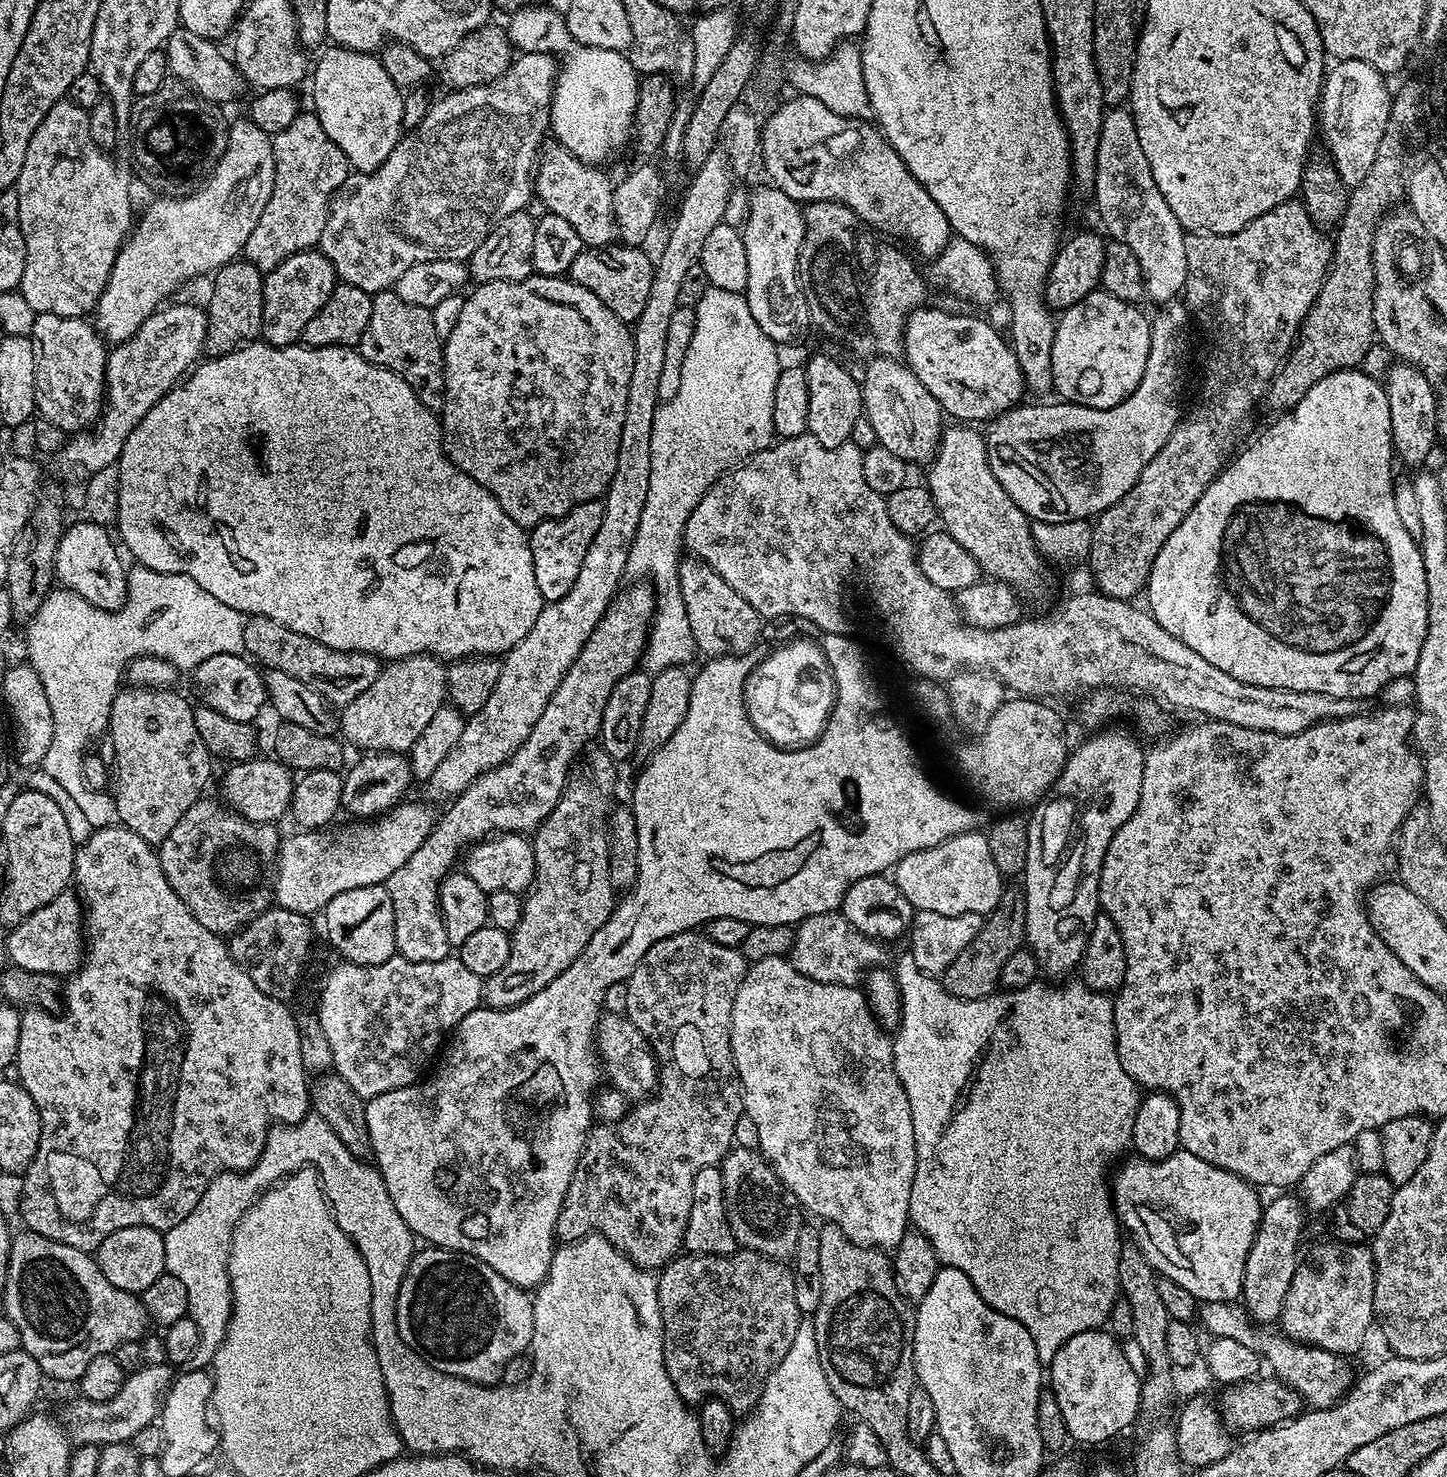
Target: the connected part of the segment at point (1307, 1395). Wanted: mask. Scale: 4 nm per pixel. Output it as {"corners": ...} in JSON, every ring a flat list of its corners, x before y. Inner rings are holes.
{"corners":[[1210,1302,1199,1309,1198,1320,1204,1323,1209,1337,1233,1339,1234,1342,1248,1347,1265,1365,1272,1367,1271,1375,1293,1388,1301,1401,1307,1402,1312,1408,1331,1408,1339,1404,1350,1389,1354,1387,1352,1368,1343,1355,1327,1352,1306,1344,1291,1340,1283,1331,1273,1330,1268,1326,1255,1323,1243,1307,1236,1302],[1276,1331,1276,1332,1272,1332]]}

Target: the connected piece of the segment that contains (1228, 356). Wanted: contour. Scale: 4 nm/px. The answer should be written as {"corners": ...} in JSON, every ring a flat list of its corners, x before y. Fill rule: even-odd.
{"corners":[[1296,198,1274,206,1274,210,1254,218,1254,222,1250,222,1246,227,1234,234,1222,234,1219,236,1209,232,1194,232,1185,235,1186,270,1188,273,1186,274,1182,300,1194,324,1200,327,1200,336,1204,339,1204,377,1200,380,1200,393,1196,396,1196,405,1189,412,1187,409,1186,415,1176,425,1176,429,1172,431,1170,438,1166,438,1162,450,1158,450,1158,454,1154,454,1151,462,1144,467,1138,482,1134,482,1131,490,1122,498,1118,498,1118,502,1114,502,1114,506,1110,506,1105,512,1101,512,1099,516,1095,517,1092,524,1092,549,1088,551,1086,564,1087,567,1092,569,1095,587,1104,596,1131,601,1133,598,1136,598,1132,596,1138,595,1139,592,1141,595,1145,591,1152,563,1154,558,1158,558,1158,550,1162,550,1166,538,1170,538,1170,534,1174,534,1174,530,1180,525,1182,518,1186,518,1186,514,1190,514,1190,510,1196,505,1198,498,1202,498,1204,491,1214,483,1217,476,1224,471,1229,463,1230,457,1233,455,1232,435,1239,430,1240,423,1248,416,1248,411,1259,400,1261,403,1265,399,1268,386,1272,383,1272,377,1276,375,1276,371,1282,367,1284,359,1291,352,1292,345,1295,344,1296,338,1300,334,1300,328,1304,324,1306,314,1314,306,1314,302,1320,293,1320,288,1324,285,1324,276,1328,273,1329,264,1332,263,1332,249,1334,247,1333,241,1329,237,1327,240,1324,236,1327,235,1316,227,1316,223,1310,218,1310,214,1305,210,1303,203]]}

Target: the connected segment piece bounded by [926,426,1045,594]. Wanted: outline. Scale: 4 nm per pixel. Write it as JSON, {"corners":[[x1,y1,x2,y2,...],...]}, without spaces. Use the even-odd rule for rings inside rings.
{"corners":[[950,426,943,429,943,435,940,438,938,449,936,454,932,457,930,463,927,465,928,469,928,481,926,481,926,487,928,492,932,495,933,504,936,507,938,513,939,523,942,525,943,531,950,534,950,538,954,538,954,542,958,542,958,546,962,546,962,550,966,550,966,554,973,556,978,562,981,573,985,577,1001,580,1006,582,1011,588,1016,589,1017,593,1025,594,1024,592,1036,592,1044,584,1044,564,1045,561,1042,559,1042,553,1037,545,1036,539,1032,537,1032,524,1030,523,1029,517,1025,516,1016,503,1010,498,1010,494,1006,494,1006,490,1002,490,1002,486,998,482,998,478,992,472,992,467,988,461,988,446,983,435,980,436,975,432,975,427,972,426,952,426,956,428,950,428]]}

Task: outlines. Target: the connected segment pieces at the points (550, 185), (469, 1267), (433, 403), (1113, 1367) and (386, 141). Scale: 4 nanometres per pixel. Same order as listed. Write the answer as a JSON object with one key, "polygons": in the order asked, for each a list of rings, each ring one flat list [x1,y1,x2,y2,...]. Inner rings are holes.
{"polygons":[[[552,138,543,145,538,161,538,171,534,177,534,192,545,204,547,211,558,218,566,218,578,238,585,246,603,248,617,239,614,198,614,184,599,167,578,159,570,150,566,150,560,141]],[[424,1246,424,1249,422,1249,421,1252,419,1249,419,1251,413,1255,410,1266,402,1278,402,1286,400,1287,398,1302,396,1303,398,1334,402,1334,402,1342,406,1342,406,1346,410,1346,410,1350,414,1350,418,1353,423,1360,430,1366,437,1368,443,1375,457,1376,463,1380,469,1380,471,1384,492,1386,501,1379,499,1376,503,1374,504,1367,506,1367,515,1356,520,1356,523,1352,525,1355,525,1353,529,1351,532,1342,532,1331,534,1330,532,1302,533,1297,529,1295,525,1289,514,1286,510,1282,506,1282,506,1278,502,1278,502,1274,498,1274,498,1270,490,1270,490,1266,486,1266,486,1262,482,1262,470,1254,462,1254,461,1252,450,1250,449,1248]],[[394,290,373,295,370,326,358,345,360,355,380,368,401,376,429,410,440,414,444,410,444,346,434,330,432,309,414,306,398,298]],[[1104,1330,1083,1332,1070,1338,1054,1354,1050,1365,1052,1384,1050,1390,1058,1398,1066,1430,1073,1441,1080,1444,1104,1444,1124,1432,1132,1423,1137,1423,1140,1414,1140,1382,1142,1377,1134,1374,1130,1362,1126,1362,1121,1341]],[[325,47,320,54,320,61,315,61,310,72,314,115,356,172,372,172,390,158,390,150,400,140,405,127,404,92,371,52,348,52,348,68,340,64,339,47],[347,72,348,81,340,84,340,76]]]}

